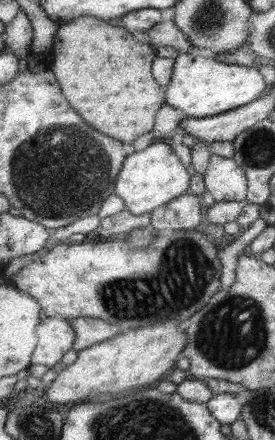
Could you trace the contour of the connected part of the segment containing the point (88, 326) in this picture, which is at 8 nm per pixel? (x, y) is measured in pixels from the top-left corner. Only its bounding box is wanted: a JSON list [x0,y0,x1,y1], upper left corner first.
[69,316,120,353]

